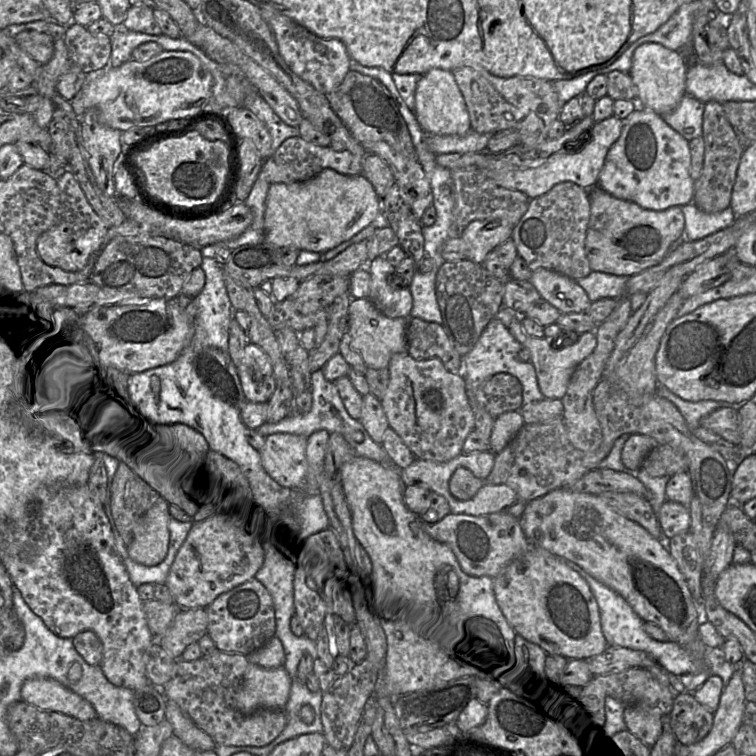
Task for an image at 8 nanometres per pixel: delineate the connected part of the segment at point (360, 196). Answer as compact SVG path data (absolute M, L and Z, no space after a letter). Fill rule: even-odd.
M325 168L305 181L270 184L265 200L264 242L322 254L358 234L380 212L381 199L363 174L345 175Z

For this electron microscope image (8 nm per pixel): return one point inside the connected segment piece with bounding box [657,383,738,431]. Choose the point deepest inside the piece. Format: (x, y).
(693, 412)

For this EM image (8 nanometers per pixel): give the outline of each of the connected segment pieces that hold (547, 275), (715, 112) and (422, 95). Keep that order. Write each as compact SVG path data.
M537 268L529 281L542 299L563 314L584 313L592 303L575 280L555 271Z
M708 101L703 113L705 157L700 177L695 181L693 202L707 213L720 212L731 205L732 191L738 166L745 150L729 122L722 103Z
M433 68L422 75L415 90L413 113L427 134L464 136L471 130L465 100L450 70Z

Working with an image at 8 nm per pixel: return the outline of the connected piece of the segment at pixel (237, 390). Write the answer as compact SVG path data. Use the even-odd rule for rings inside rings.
M213 347L193 351L194 374L214 397L237 409L248 402L240 383L238 370L228 352Z

